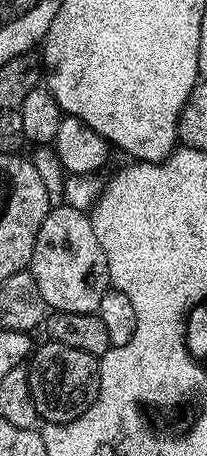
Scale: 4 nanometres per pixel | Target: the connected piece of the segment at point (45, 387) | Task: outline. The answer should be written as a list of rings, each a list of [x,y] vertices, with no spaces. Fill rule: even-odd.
[[[48,340],[37,347],[30,356],[28,377],[30,378],[30,394],[32,404],[36,407],[37,417],[49,424],[65,424],[81,416],[96,401],[100,385],[100,361],[97,357],[86,354],[86,350],[73,350],[70,346],[62,346],[57,340]]]

